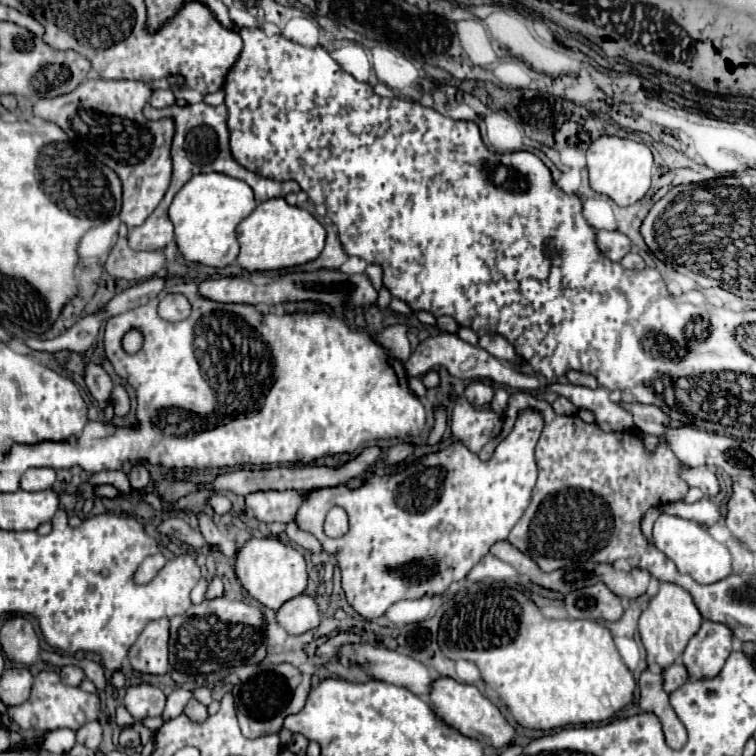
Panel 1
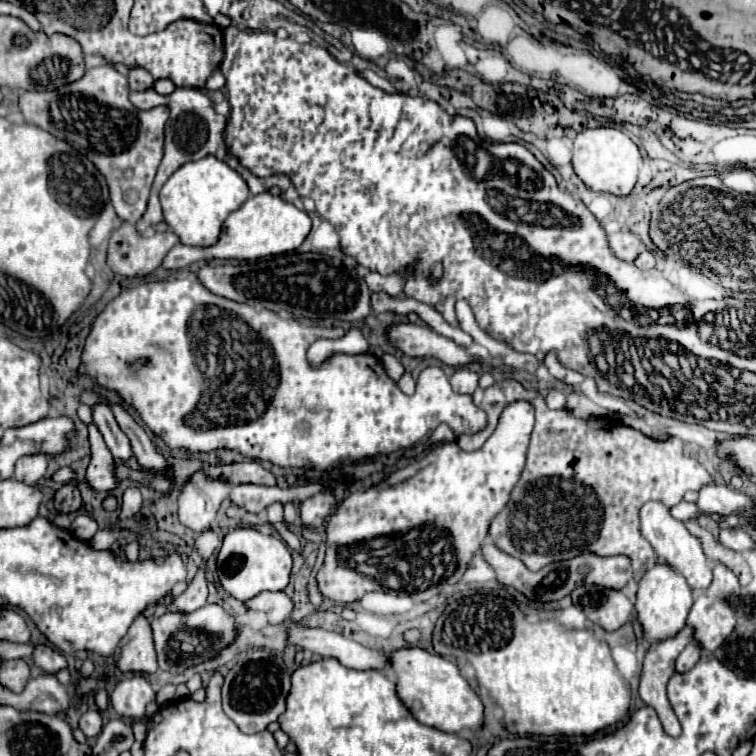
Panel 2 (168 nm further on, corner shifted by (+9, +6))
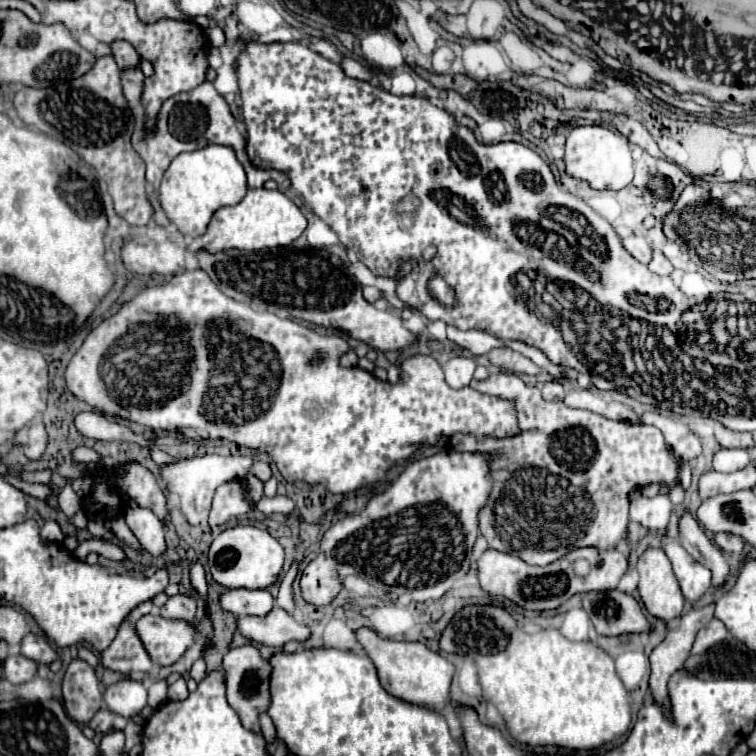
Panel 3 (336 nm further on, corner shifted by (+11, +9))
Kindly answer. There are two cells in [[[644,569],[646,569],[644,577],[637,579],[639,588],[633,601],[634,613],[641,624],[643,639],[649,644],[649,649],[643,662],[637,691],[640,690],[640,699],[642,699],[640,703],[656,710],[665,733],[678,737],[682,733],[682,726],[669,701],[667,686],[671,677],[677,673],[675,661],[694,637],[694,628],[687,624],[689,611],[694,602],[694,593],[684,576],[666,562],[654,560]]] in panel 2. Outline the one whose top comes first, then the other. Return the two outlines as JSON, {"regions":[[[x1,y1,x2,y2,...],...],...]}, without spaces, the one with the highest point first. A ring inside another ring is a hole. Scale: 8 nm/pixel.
{"regions":[[[654,560,644,569,646,569,644,577,637,579,639,588,633,599,634,613,643,629,644,641,651,645,674,637,687,625,689,611,694,602,694,593,684,576,666,562]],[[685,625,679,633,676,633,674,637,670,639,664,639,654,644,649,645,649,649,646,652,646,658,643,662,642,674,639,679,640,684,637,687,637,691,640,690,640,699,642,699,642,705,650,706,656,710,656,713,662,723,665,733,672,737,678,737,682,733,681,723,676,716,674,709,672,708,671,701,668,696,668,682,676,672,675,661,677,660,680,652,693,640,694,628,691,625]]]}

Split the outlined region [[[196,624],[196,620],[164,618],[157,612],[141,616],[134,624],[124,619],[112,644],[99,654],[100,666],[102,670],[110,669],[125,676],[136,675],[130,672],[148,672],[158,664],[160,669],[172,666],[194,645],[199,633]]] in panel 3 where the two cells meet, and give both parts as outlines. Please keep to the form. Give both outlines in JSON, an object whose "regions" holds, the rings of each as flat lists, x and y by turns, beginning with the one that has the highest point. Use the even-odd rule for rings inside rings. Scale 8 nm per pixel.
{"regions":[[[157,612,141,616,133,624,154,667,162,669,174,665,188,648,194,645,199,633,196,620,164,618]],[[125,619,112,644,99,656,102,670,110,669,125,676,136,675,130,672,148,672,155,668,136,627]]]}

